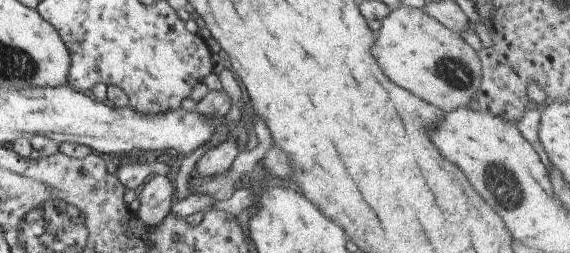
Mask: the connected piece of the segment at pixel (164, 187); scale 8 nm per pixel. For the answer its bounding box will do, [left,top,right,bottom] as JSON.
[134,175,174,226]

